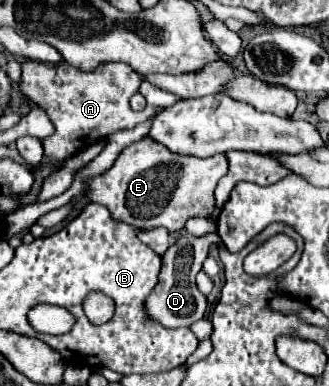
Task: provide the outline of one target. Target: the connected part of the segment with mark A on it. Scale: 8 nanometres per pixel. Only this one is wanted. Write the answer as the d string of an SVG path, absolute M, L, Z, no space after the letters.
M23 61L21 63L21 81L19 91L31 99L33 103L49 109L49 119L55 125L55 133L43 139L45 159L63 163L65 159L77 155L85 147L105 139L107 135L135 127L137 123L149 119L159 113L161 107L148 105L143 111L133 111L129 105L131 95L137 91L139 77L137 73L123 63L103 63L99 69L83 71L79 67L67 65L61 61L59 65L45 65L39 61Z

